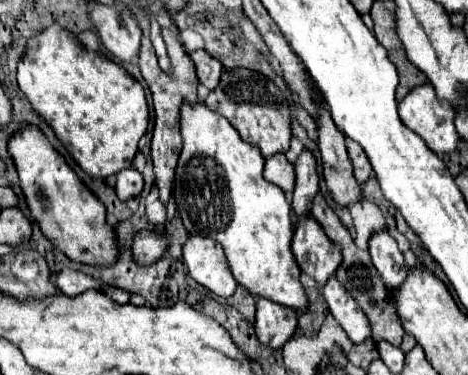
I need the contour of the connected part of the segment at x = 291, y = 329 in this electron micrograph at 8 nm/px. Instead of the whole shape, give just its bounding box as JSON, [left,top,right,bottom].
[255,298,297,350]

